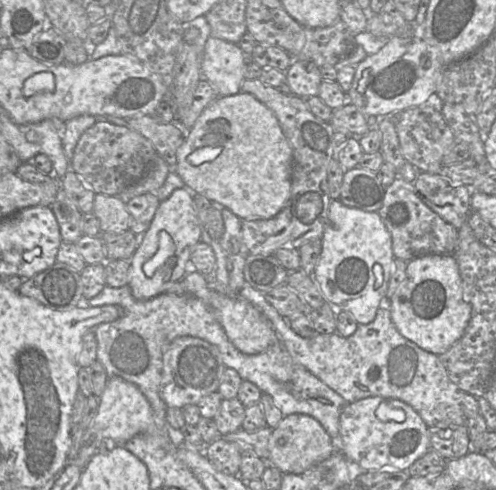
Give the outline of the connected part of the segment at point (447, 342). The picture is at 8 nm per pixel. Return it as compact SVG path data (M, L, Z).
M426 254L407 262L406 277L390 299L391 319L398 332L420 348L441 355L465 332L472 307L465 301L462 278L453 254Z

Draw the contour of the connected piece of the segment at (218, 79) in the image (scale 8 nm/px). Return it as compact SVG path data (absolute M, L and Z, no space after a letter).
M209 36L205 42L201 79L207 80L218 96L241 92L245 53L236 43Z

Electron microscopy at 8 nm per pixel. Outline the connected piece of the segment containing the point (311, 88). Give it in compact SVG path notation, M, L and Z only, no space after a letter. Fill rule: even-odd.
M297 60L286 71L286 83L301 98L317 96L321 82L320 68L312 61Z

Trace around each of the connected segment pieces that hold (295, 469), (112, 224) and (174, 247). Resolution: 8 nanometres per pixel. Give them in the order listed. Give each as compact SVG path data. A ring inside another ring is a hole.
M305 414L284 416L272 429L268 443L267 464L277 468L282 474L302 474L328 459L336 451L336 441L313 417Z
M96 193L92 212L99 219L102 232L122 233L130 229L126 205L118 196Z
M178 188L161 201L142 243L130 259L129 286L137 300L145 301L165 293L173 283L183 279L190 253L201 241L201 231L193 196L186 189Z

